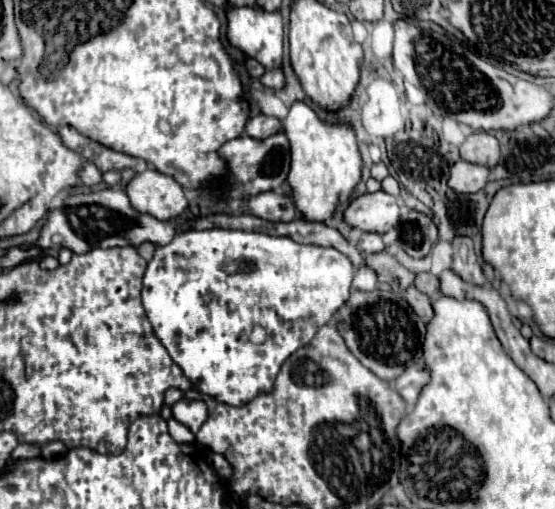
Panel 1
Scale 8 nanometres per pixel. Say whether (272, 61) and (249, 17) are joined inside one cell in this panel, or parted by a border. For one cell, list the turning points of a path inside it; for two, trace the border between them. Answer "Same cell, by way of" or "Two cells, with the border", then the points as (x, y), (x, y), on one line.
Same cell, by way of (269, 52), (267, 37), (258, 35), (243, 20)

